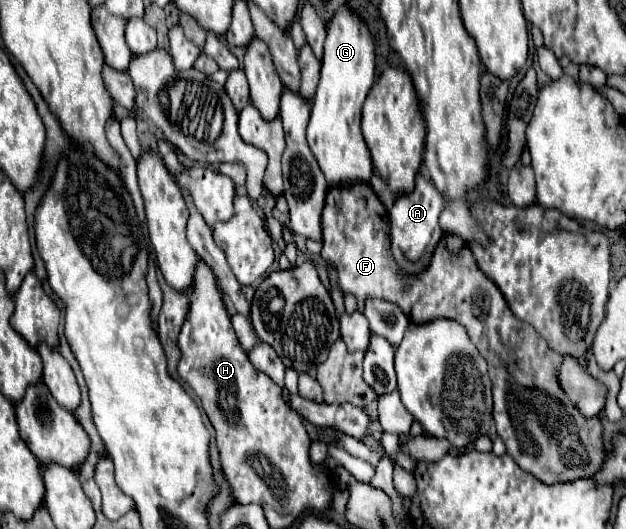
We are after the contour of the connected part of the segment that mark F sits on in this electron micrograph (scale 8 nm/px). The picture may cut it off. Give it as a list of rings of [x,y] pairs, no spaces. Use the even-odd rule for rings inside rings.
[[[355,183],[351,189],[331,187],[321,225],[321,255],[327,263],[335,265],[341,291],[357,297],[359,311],[363,311],[367,297],[379,297],[399,305],[413,323],[447,317],[467,329],[479,353],[489,365],[495,365],[489,367],[495,405],[493,419],[507,453],[523,471],[533,473],[543,483],[559,483],[591,477],[601,469],[605,449],[599,417],[583,417],[579,407],[569,401],[559,383],[561,355],[551,351],[531,325],[513,317],[501,291],[479,271],[473,253],[461,237],[445,233],[435,247],[431,265],[419,275],[405,275],[391,255],[387,209],[369,183]],[[347,195],[355,197],[349,209],[343,205]],[[511,369],[517,369],[517,377],[511,377]]]

